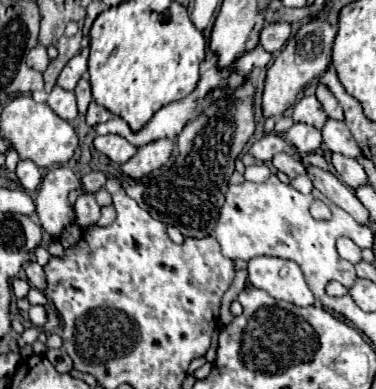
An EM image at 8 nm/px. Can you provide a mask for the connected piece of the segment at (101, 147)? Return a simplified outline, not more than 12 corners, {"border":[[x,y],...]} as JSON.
{"border":[[118,134],[96,136],[94,146],[112,162],[124,164],[138,146]]}

